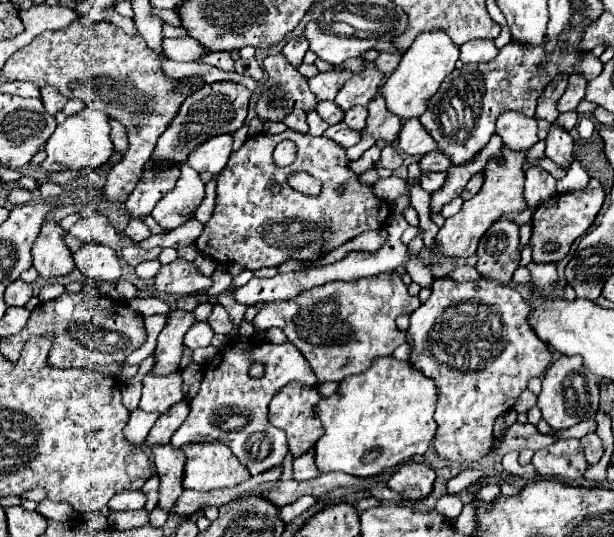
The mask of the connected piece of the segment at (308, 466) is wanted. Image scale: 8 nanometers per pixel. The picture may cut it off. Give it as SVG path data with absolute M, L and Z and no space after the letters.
M314 450L308 452L310 454L302 454L300 458L294 458L294 480L312 480L320 476L314 464Z

